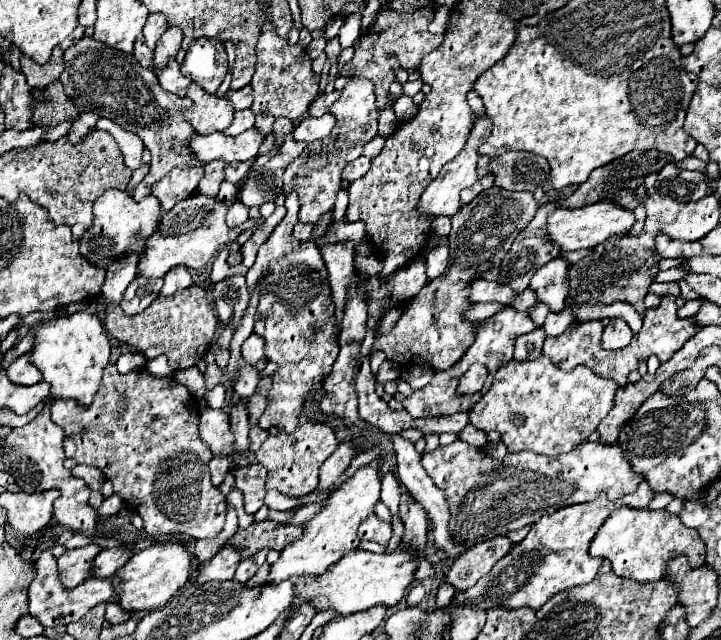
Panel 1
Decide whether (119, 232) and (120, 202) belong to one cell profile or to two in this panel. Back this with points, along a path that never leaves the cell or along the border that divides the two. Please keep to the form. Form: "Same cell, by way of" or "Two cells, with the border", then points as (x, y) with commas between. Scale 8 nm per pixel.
Same cell, by way of (117, 217)

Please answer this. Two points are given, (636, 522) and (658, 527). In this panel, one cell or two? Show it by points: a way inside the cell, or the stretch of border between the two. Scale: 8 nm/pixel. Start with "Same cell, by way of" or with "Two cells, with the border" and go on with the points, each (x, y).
Same cell, by way of (647, 530)

